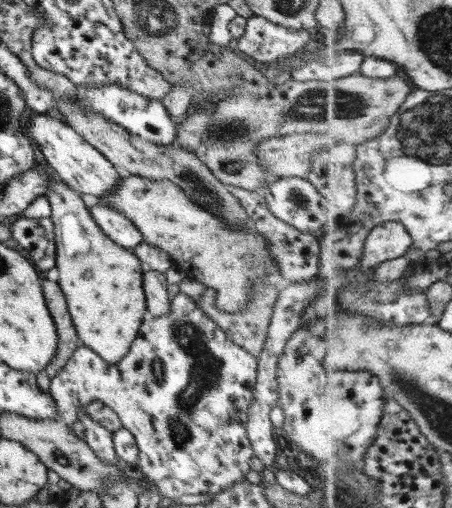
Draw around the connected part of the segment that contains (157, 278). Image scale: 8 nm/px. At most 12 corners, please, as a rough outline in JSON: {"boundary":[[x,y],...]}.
{"boundary":[[154,270],[142,275],[150,319],[166,316],[171,300],[165,276]]}

